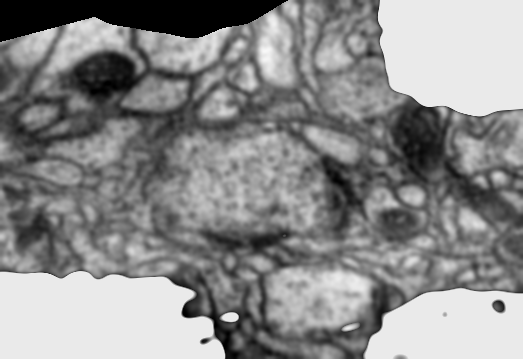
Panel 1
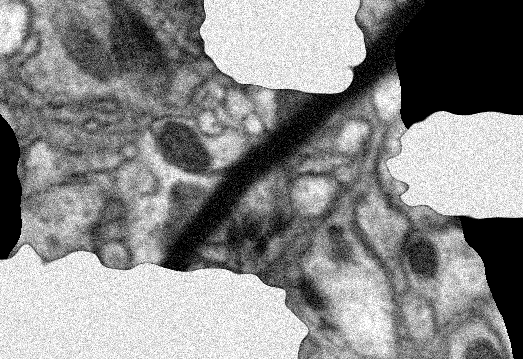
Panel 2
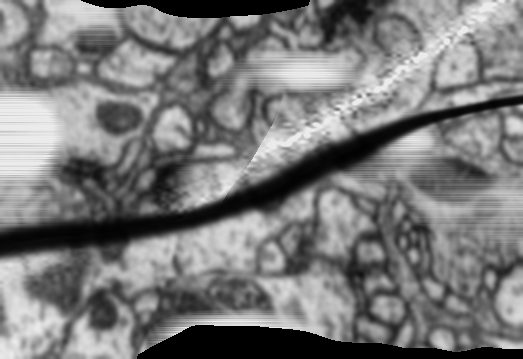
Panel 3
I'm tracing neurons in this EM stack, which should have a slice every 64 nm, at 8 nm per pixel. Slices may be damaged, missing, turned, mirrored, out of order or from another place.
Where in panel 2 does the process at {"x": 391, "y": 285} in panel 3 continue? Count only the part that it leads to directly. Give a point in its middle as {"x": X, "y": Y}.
{"x": 75, "y": 163}

